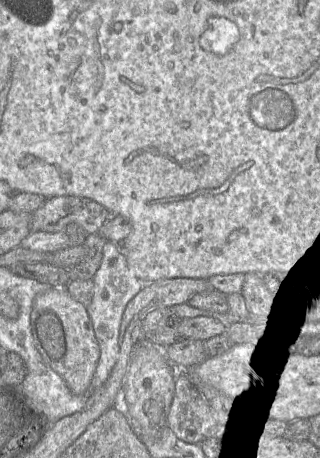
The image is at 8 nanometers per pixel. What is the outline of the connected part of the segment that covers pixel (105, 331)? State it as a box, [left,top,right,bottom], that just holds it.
[85,240,144,390]

